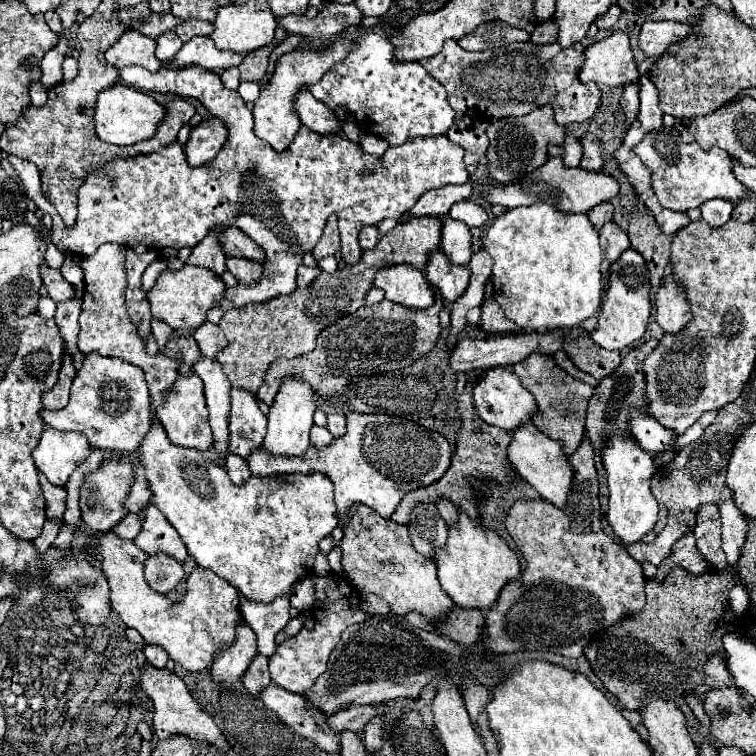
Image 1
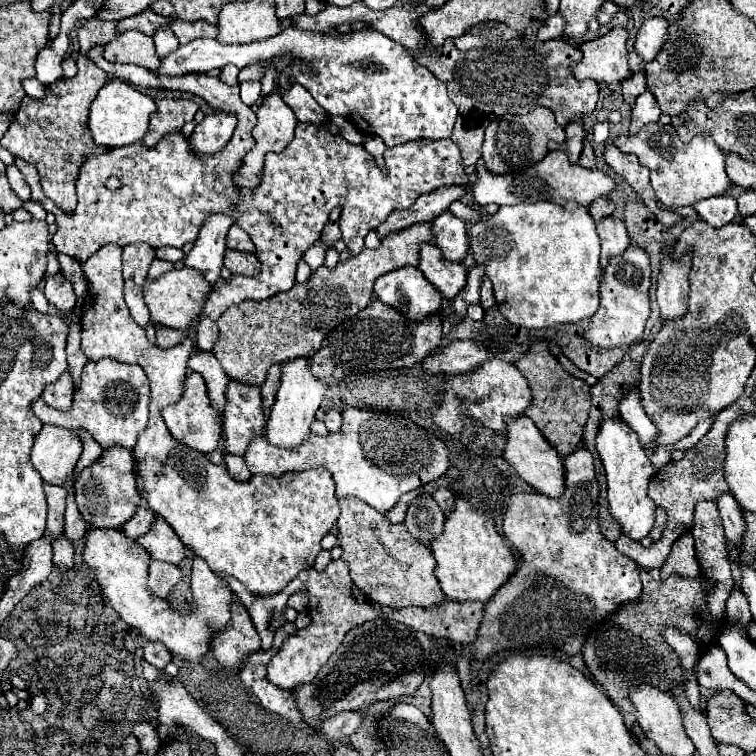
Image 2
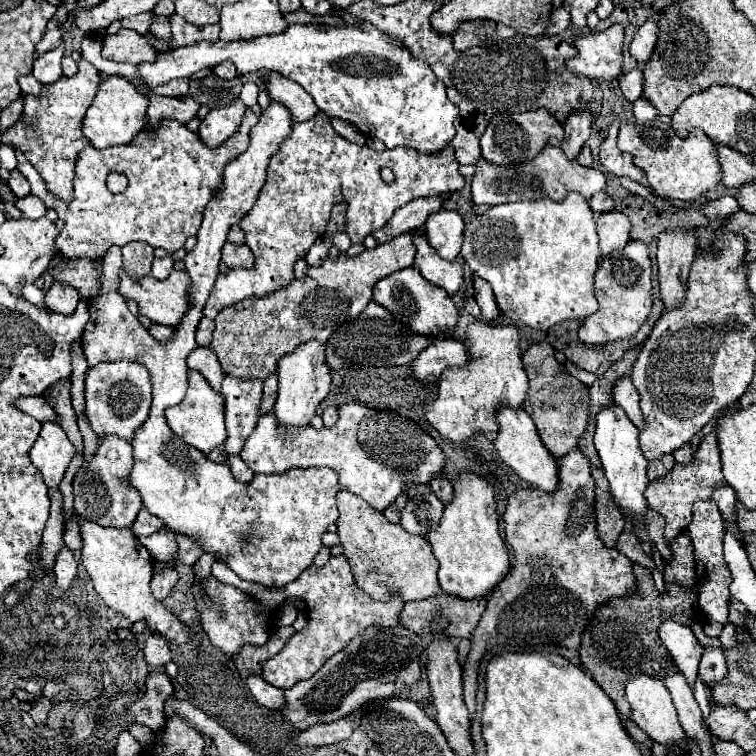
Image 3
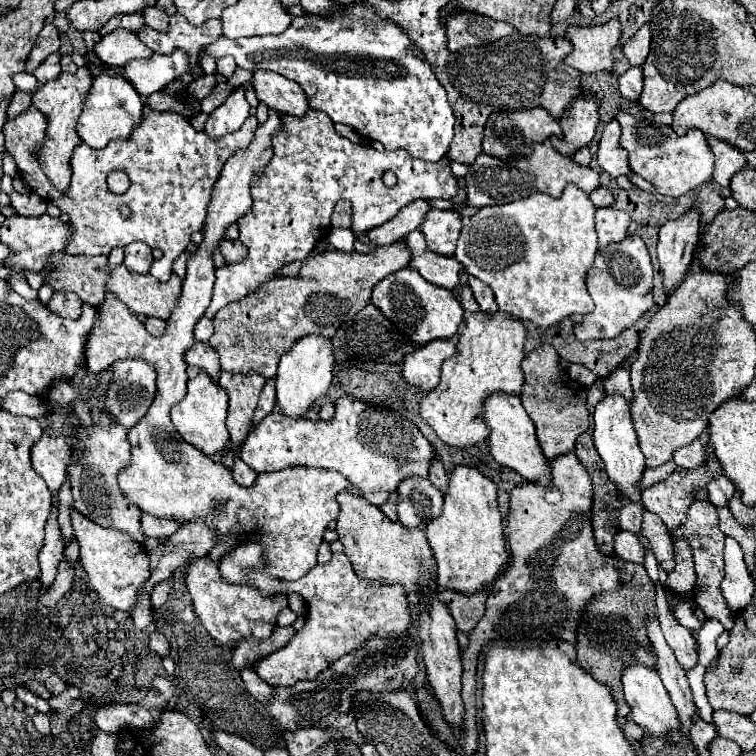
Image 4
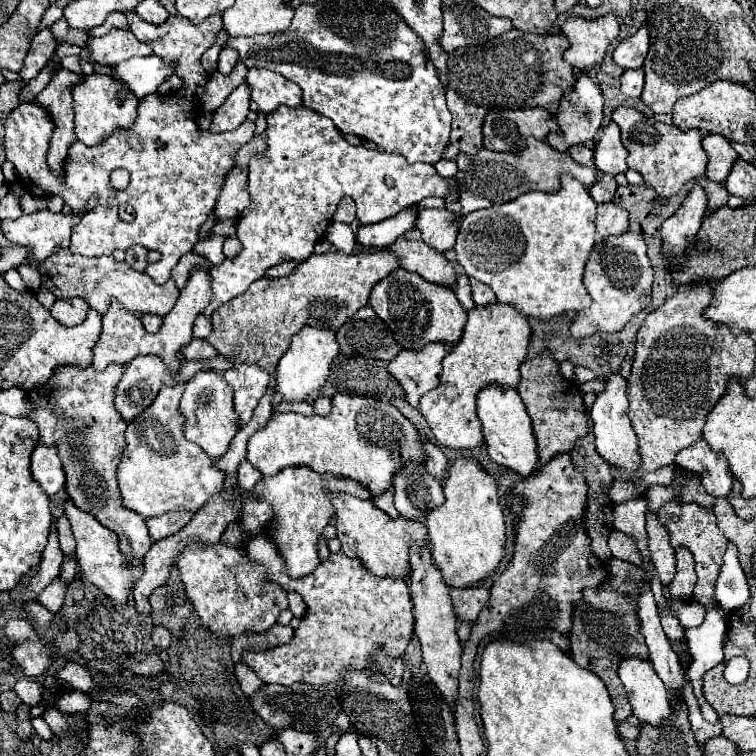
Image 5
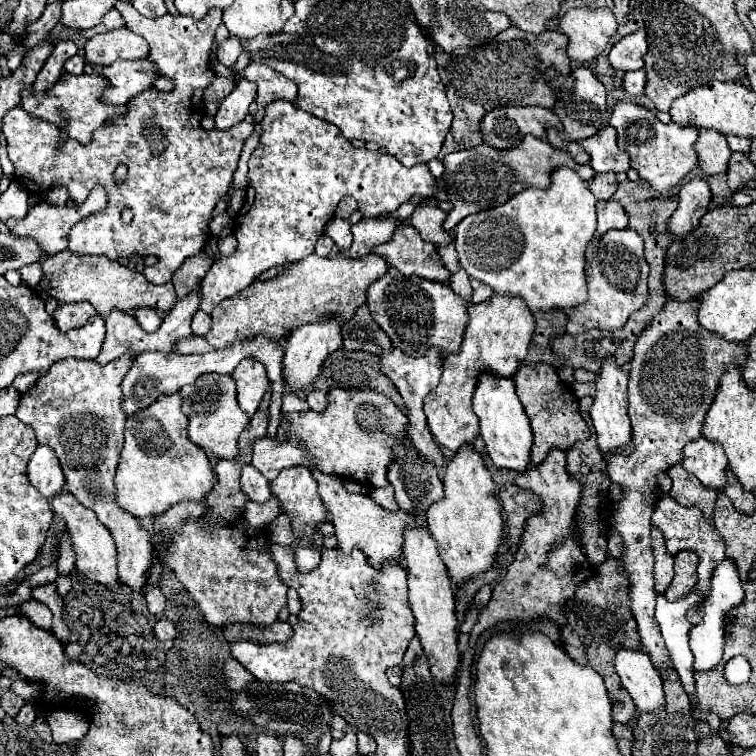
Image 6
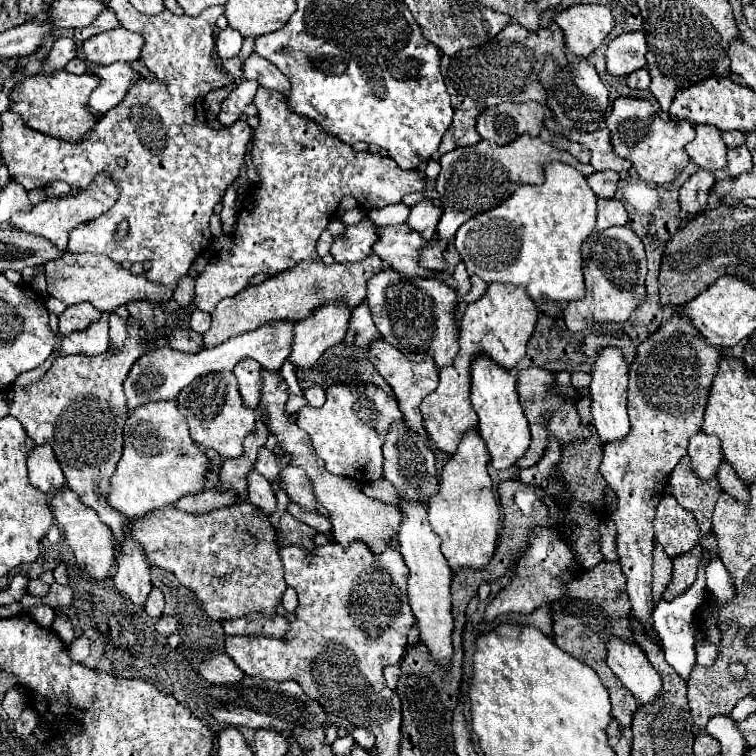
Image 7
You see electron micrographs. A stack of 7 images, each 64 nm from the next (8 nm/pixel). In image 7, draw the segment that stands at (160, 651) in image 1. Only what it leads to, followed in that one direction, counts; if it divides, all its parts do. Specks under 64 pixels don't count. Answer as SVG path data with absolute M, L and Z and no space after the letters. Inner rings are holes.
M162 616L156 624L156 630L162 634L162 636L172 636L176 630L178 630L178 620L174 616Z

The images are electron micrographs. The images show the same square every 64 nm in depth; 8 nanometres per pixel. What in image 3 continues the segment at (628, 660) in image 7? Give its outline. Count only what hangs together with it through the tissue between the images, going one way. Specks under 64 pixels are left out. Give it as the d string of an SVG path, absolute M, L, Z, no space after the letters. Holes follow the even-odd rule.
M638 674L634 678L630 678L626 682L626 700L630 702L632 706L632 720L654 740L654 742L660 742L660 744L666 744L670 746L672 742L676 742L678 746L684 746L686 742L686 734L678 722L678 714L676 714L676 708L672 704L672 698L666 690L666 686L648 676L648 674Z

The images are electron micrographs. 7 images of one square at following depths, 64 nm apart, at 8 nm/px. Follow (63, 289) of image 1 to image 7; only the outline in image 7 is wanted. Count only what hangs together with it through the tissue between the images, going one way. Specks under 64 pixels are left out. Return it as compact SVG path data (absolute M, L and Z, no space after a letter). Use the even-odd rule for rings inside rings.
M74 304L66 308L66 312L60 316L60 334L68 336L72 332L82 332L86 330L92 322L100 320L100 310L96 310L92 304Z

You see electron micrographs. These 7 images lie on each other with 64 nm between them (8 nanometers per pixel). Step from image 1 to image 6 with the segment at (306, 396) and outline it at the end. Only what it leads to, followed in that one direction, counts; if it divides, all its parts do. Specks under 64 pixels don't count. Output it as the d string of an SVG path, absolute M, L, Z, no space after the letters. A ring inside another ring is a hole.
M330 316L330 318L326 318L322 322L314 322L314 324L302 324L296 330L292 330L288 336L284 368L282 368L284 380L290 388L290 392L302 392L302 390L310 388L314 378L320 374L320 366L322 366L324 358L338 348L342 348L342 318L338 318L338 316Z

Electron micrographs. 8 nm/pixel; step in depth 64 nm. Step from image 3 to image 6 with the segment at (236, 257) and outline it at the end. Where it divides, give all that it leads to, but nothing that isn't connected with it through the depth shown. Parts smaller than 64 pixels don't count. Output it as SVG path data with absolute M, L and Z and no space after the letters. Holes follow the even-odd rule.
M234 234L218 238L218 250L220 250L220 254L226 254L226 256L232 254L236 250L236 238L234 238Z

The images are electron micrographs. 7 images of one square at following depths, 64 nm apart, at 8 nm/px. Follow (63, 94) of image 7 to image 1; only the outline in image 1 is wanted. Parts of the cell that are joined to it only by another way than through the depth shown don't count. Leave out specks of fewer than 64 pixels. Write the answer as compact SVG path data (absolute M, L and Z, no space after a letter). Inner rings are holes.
M116 82L98 94L98 102L94 110L94 128L96 128L96 136L102 142L116 146L130 146L140 140L152 138L162 118L164 118L164 108L152 96Z

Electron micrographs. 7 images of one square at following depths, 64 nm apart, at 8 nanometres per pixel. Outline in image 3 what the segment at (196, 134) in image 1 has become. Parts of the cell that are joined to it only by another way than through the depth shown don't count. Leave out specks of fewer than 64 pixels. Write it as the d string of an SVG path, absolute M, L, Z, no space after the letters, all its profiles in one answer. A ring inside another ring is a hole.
M240 96L232 98L228 106L210 110L198 130L202 142L204 144L208 142L208 146L220 146L228 136L232 136L238 130L244 112L246 112L246 104L240 100Z

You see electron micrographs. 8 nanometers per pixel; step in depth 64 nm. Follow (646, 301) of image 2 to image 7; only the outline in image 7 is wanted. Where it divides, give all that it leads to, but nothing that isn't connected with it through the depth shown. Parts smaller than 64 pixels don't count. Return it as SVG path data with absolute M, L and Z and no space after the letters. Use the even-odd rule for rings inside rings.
M614 226L608 230L594 230L590 238L582 244L582 272L586 280L586 298L570 302L564 310L564 322L570 332L580 332L590 328L594 322L624 322L636 310L640 302L646 298L644 278L646 278L646 256L642 240L628 226Z

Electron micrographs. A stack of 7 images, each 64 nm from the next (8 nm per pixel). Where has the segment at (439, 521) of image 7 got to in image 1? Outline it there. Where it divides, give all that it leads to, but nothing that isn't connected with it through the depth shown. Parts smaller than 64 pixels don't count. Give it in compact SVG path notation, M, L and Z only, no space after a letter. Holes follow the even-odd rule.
M466 512L458 514L458 522L448 530L448 542L444 550L436 552L438 580L442 590L452 598L456 606L478 606L488 610L496 600L500 590L512 580L520 578L520 562L514 550L500 540L494 530L484 530L482 524L468 518Z

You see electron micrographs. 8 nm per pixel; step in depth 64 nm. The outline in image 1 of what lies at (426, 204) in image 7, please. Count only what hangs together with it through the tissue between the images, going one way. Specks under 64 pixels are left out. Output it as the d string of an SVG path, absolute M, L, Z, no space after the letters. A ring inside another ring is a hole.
M444 216L442 218L440 250L448 256L450 262L466 266L470 262L470 256L472 256L470 228L460 220L452 220L450 216Z

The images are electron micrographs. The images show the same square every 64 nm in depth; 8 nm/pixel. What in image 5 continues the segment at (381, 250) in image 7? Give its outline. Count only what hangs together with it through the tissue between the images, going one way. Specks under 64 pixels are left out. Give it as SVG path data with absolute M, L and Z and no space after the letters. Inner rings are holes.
M418 228L402 234L394 244L388 246L390 252L396 254L398 266L416 272L428 282L452 286L456 282L456 262L448 262L438 250L432 250L426 242L422 242L422 234ZM406 238L410 238L406 242Z

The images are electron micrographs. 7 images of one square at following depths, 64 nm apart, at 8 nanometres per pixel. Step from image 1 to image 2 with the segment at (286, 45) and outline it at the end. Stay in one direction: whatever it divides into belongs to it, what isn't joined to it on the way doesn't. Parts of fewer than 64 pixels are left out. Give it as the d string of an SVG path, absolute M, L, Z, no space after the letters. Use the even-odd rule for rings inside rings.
M276 58L270 63L268 66L268 71L264 75L261 80L261 96L265 97L266 95L270 94L273 89L275 88L275 84L277 81L277 74L275 72L275 63L274 61L280 60L280 58Z

